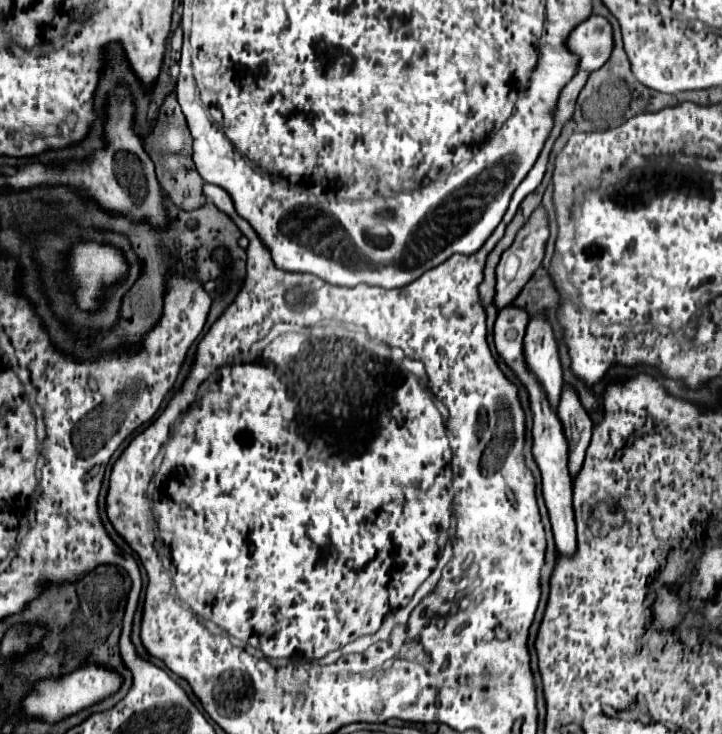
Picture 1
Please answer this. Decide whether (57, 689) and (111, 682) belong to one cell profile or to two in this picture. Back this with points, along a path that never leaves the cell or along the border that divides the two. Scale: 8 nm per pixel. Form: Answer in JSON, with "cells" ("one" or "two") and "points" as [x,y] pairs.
{"cells":"one","points":[[89,694]]}

